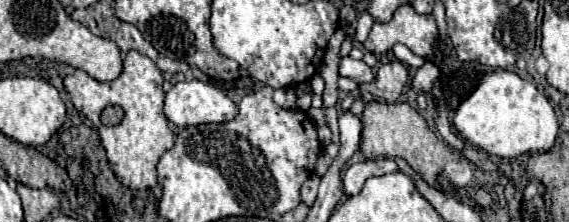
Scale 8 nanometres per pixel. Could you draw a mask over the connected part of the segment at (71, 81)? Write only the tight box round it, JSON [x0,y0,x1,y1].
[65,51,175,189]

